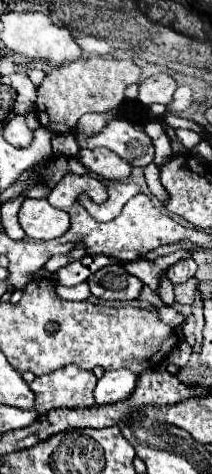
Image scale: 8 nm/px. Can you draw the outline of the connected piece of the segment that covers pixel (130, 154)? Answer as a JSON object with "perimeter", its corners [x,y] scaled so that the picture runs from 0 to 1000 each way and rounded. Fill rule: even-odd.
{"perimeter":[[[514,253],[495,270],[401,300],[401,312],[514,312],[552,321],[618,350],[693,350],[722,338],[712,295],[637,266],[590,253]]]}

